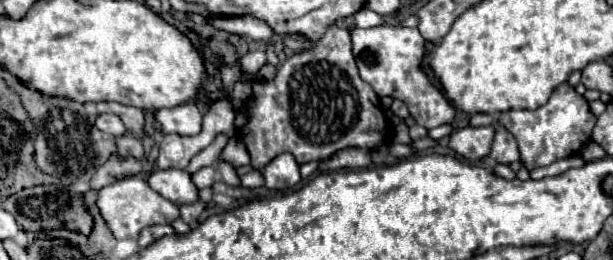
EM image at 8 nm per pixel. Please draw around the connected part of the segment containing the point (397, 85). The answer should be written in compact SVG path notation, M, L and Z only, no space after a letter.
M389 24L365 30L353 28L351 40L359 74L367 84L371 84L377 96L391 96L401 100L407 106L409 114L415 118L415 122L419 126L425 126L427 130L453 122L455 118L453 104L449 104L449 100L439 92L439 88L435 88L429 82L427 74L421 70L421 62L425 56L425 40L417 28L389 26Z

